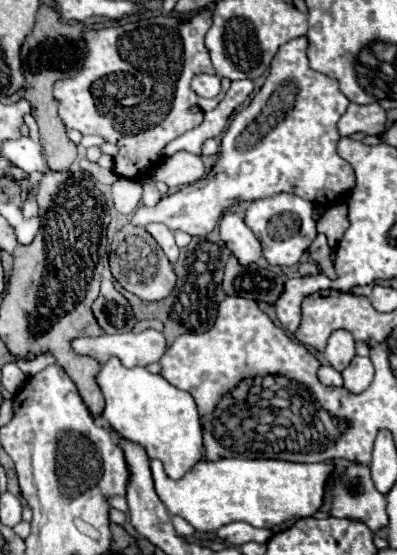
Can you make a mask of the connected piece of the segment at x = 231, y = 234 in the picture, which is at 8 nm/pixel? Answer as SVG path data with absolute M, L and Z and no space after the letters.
M225 212L225 216L219 222L219 232L221 232L221 240L239 260L239 264L247 266L263 258L263 248L259 240L253 236L253 232L247 228L247 224L239 214Z

